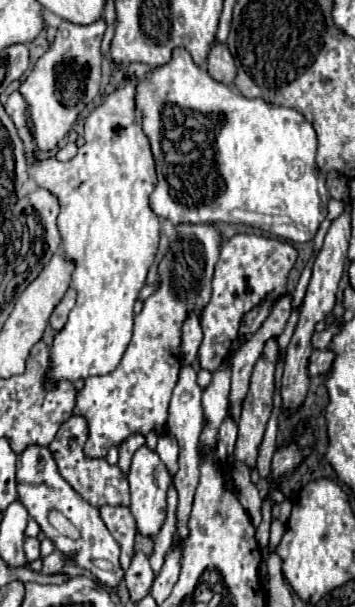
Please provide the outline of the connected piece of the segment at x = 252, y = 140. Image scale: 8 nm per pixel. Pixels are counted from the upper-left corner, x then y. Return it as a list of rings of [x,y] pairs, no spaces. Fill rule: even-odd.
[[[183,47],[173,49],[173,55],[169,59],[169,63],[153,67],[149,71],[147,77],[143,77],[137,83],[137,91],[135,91],[135,103],[139,107],[139,111],[143,113],[143,131],[151,143],[151,151],[153,151],[153,159],[157,165],[157,187],[149,197],[149,205],[151,209],[163,217],[169,219],[171,223],[217,223],[217,221],[225,221],[225,223],[243,223],[243,225],[251,225],[251,227],[259,227],[283,241],[293,241],[293,243],[307,243],[315,237],[321,221],[327,217],[327,203],[329,203],[329,191],[325,185],[325,175],[319,175],[317,163],[315,163],[315,151],[317,151],[317,137],[315,137],[315,129],[313,125],[295,109],[289,107],[273,107],[269,103],[265,103],[263,99],[245,99],[243,95],[231,91],[225,83],[215,81],[205,67],[195,65],[189,51]],[[197,113],[201,117],[205,117],[203,121],[197,123]]]

